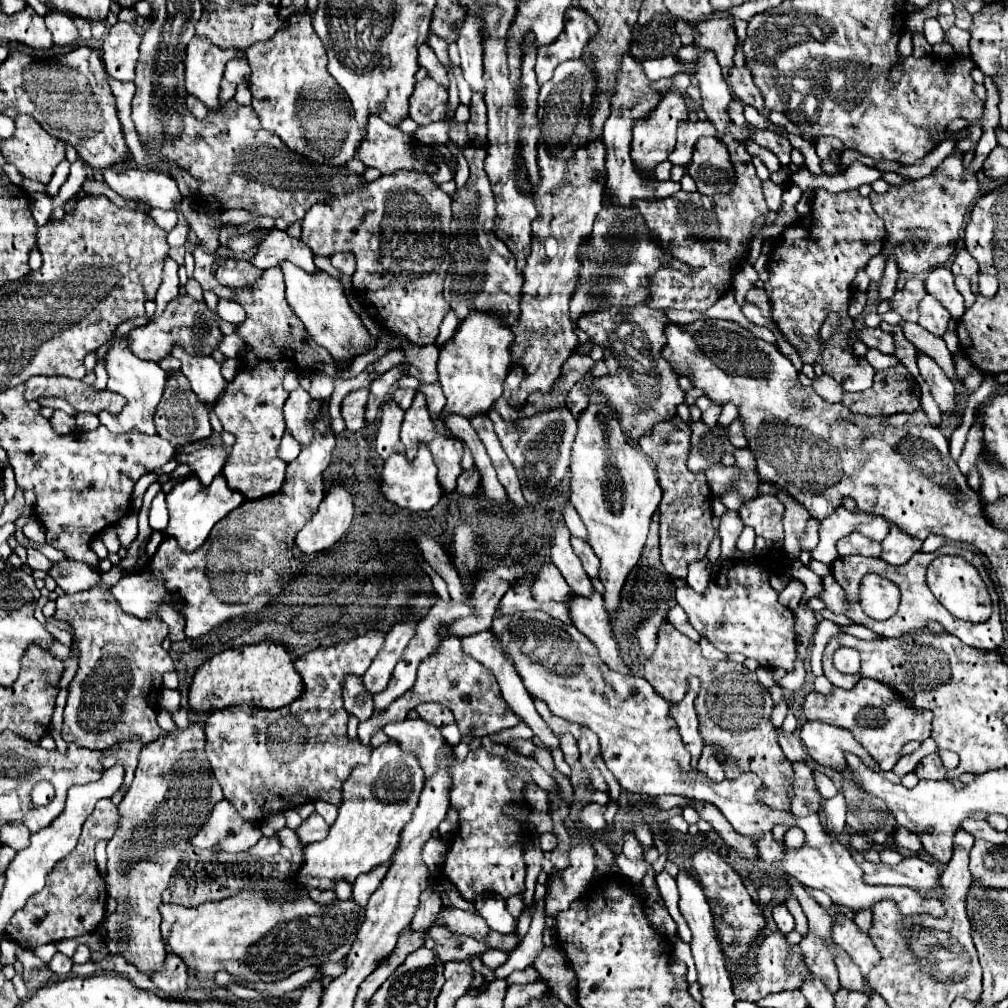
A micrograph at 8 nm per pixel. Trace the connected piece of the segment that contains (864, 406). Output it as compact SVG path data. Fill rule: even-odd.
M894 366L874 374L874 386L864 392L844 392L842 404L856 414L890 416L898 412L912 413L920 408L920 384L902 366Z

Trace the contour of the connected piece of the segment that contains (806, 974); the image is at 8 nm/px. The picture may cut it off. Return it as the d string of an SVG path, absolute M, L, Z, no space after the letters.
M774 930L772 934L764 936L764 940L758 944L754 966L748 968L746 972L734 972L732 984L734 984L734 994L738 1000L758 1000L774 992L798 990L802 988L802 982L806 982L806 978L810 978L810 968L806 966L802 958L800 946L790 946L786 942L786 936Z

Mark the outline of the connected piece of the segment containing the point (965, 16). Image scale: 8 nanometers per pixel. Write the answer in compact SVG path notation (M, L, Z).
M962 6L956 8L956 26L962 28L962 30L970 30L970 26L972 26L972 16Z

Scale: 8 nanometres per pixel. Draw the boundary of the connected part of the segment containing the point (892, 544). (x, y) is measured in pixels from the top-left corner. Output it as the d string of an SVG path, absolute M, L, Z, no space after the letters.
M890 524L890 532L882 540L880 558L892 566L900 566L900 564L906 564L912 558L912 554L918 552L920 548L922 548L920 538L910 538L910 534L902 534L902 530L898 530L894 524Z

